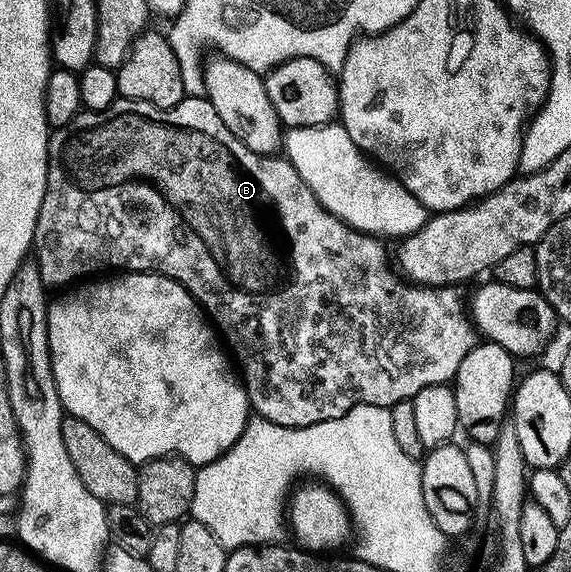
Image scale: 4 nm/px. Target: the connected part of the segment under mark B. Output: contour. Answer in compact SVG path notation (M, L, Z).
M119 97L108 109L83 109L75 119L68 121L68 125L51 130L46 192L44 201L40 201L32 255L40 269L43 283L50 289L62 286L65 288L83 277L93 276L90 275L93 271L102 271L105 267L111 267L111 272L114 273L148 271L175 279L180 285L184 285L184 289L188 289L194 302L209 316L213 326L224 336L225 346L232 355L234 350L233 358L236 363L238 358L240 378L253 414L276 425L307 427L320 421L339 419L362 403L392 408L405 399L413 400L414 395L420 393L420 389L428 389L428 385L449 384L460 369L460 361L464 361L464 357L468 357L468 353L476 346L476 328L468 314L464 295L462 299L461 293L458 292L461 290L454 285L419 287L409 281L403 281L392 266L391 256L390 259L386 256L386 247L382 243L385 242L381 238L356 231L336 216L329 215L312 193L312 189L304 185L300 173L296 173L289 159L261 155L248 149L248 145L244 145L244 141L235 137L228 125L220 121L220 113L216 113L209 99L187 97L172 109L160 109L144 101Z

